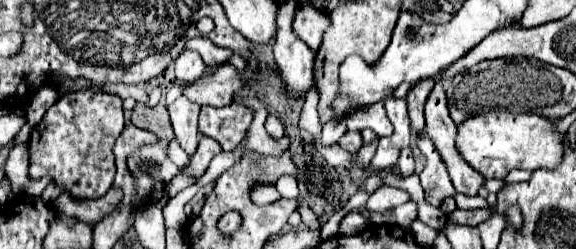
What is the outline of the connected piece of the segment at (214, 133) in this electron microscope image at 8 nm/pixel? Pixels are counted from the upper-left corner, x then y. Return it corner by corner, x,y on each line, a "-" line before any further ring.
230,104
226,108
202,106
200,108
200,132
214,138
222,150
234,150
244,140
254,112
242,104

